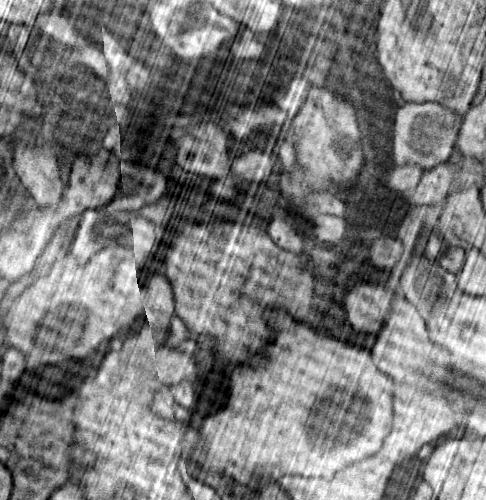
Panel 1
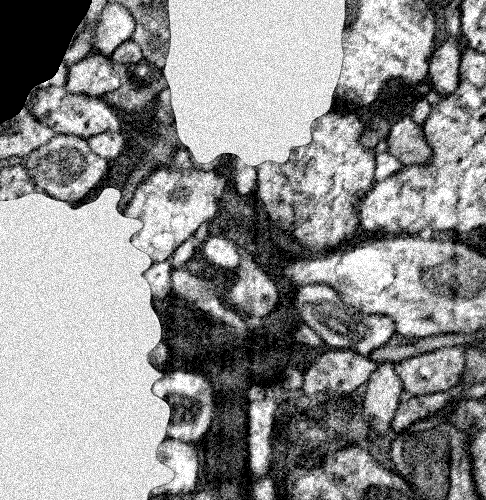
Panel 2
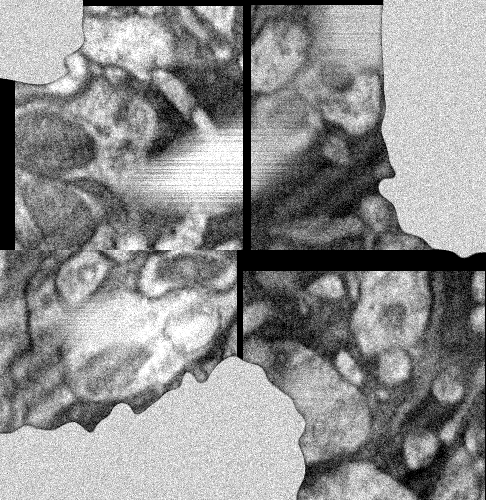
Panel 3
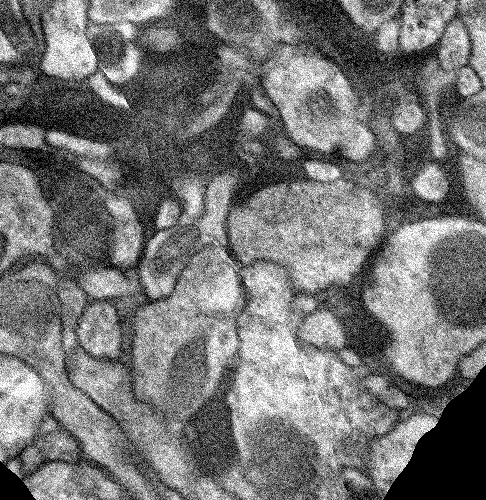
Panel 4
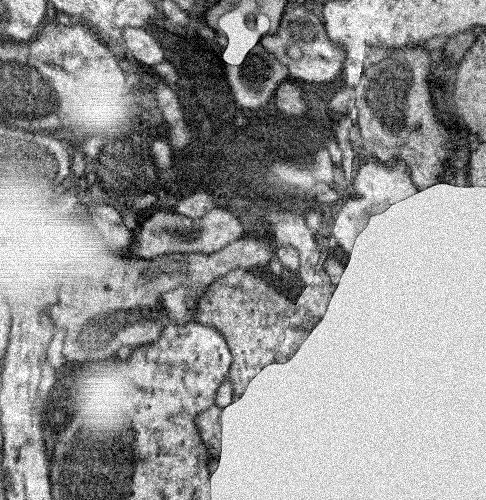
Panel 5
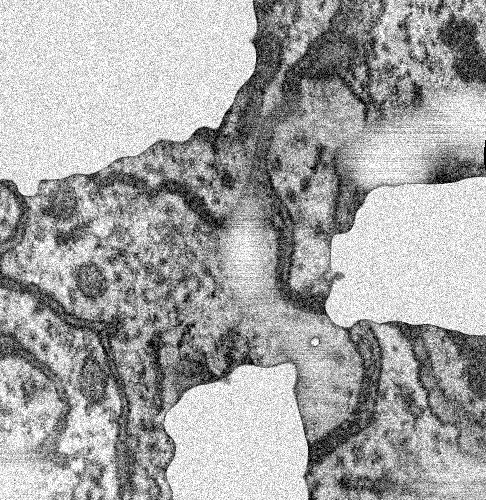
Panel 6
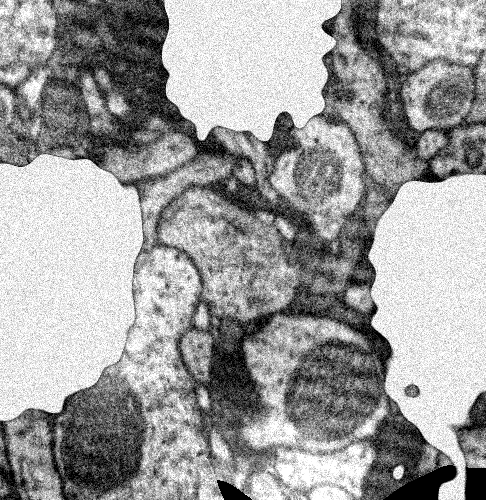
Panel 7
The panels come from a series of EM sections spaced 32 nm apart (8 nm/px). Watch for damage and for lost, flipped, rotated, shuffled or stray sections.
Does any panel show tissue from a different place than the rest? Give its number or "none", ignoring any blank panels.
6

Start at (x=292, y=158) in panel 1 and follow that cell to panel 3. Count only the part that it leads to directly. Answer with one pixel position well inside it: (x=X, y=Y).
(x=370, y=239)

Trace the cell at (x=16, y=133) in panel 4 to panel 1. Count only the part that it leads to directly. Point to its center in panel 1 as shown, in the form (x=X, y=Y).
(x=51, y=24)

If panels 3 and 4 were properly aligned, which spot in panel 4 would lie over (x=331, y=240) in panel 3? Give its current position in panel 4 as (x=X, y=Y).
(x=225, y=108)

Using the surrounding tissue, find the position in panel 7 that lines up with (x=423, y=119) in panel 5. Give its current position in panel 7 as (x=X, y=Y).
(x=348, y=59)

